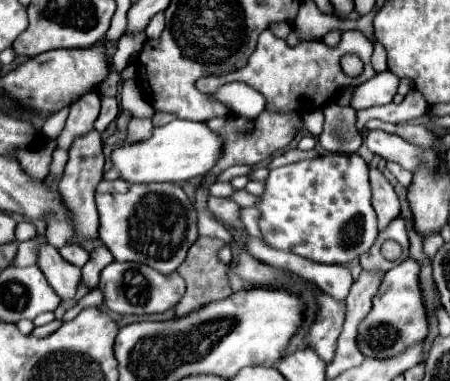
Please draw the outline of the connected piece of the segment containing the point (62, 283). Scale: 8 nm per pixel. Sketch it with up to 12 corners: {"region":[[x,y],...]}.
{"region":[[39,245],[37,265],[61,299],[71,299],[81,269],[59,249]]}

